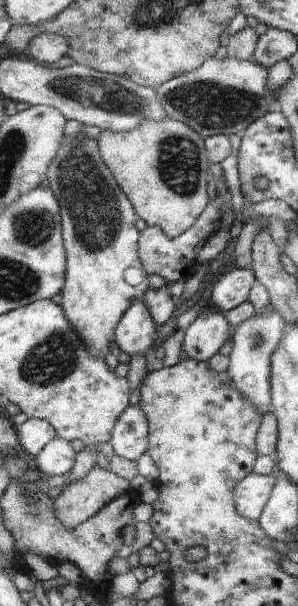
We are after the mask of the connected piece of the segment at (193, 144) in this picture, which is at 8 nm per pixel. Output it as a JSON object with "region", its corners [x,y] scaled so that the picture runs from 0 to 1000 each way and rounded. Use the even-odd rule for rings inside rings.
{"region":[[[584,195],[480,200],[433,218],[356,215],[336,224],[336,249],[389,299],[443,333],[456,351],[497,373],[537,373],[564,391],[594,393],[651,375],[708,330],[698,322],[701,249],[688,228]]]}

